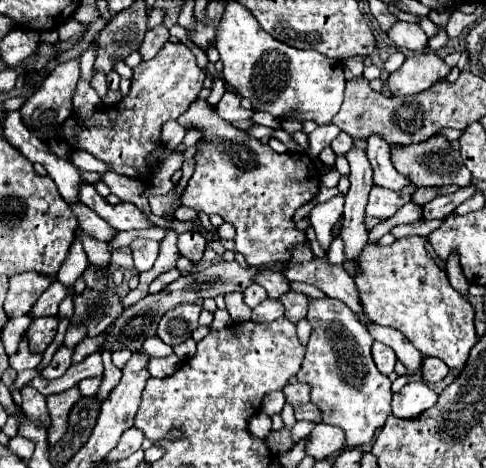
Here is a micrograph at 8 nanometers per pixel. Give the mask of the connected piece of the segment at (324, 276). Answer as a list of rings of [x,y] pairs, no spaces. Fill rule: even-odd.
[[[313,258],[309,262],[291,264],[285,268],[285,276],[291,282],[307,282],[307,284],[317,286],[329,298],[337,298],[345,306],[349,306],[361,324],[365,324],[365,326],[373,324],[363,312],[359,292],[357,292],[355,282],[351,280],[351,276],[347,276],[341,266],[331,266],[327,262],[327,258]]]

